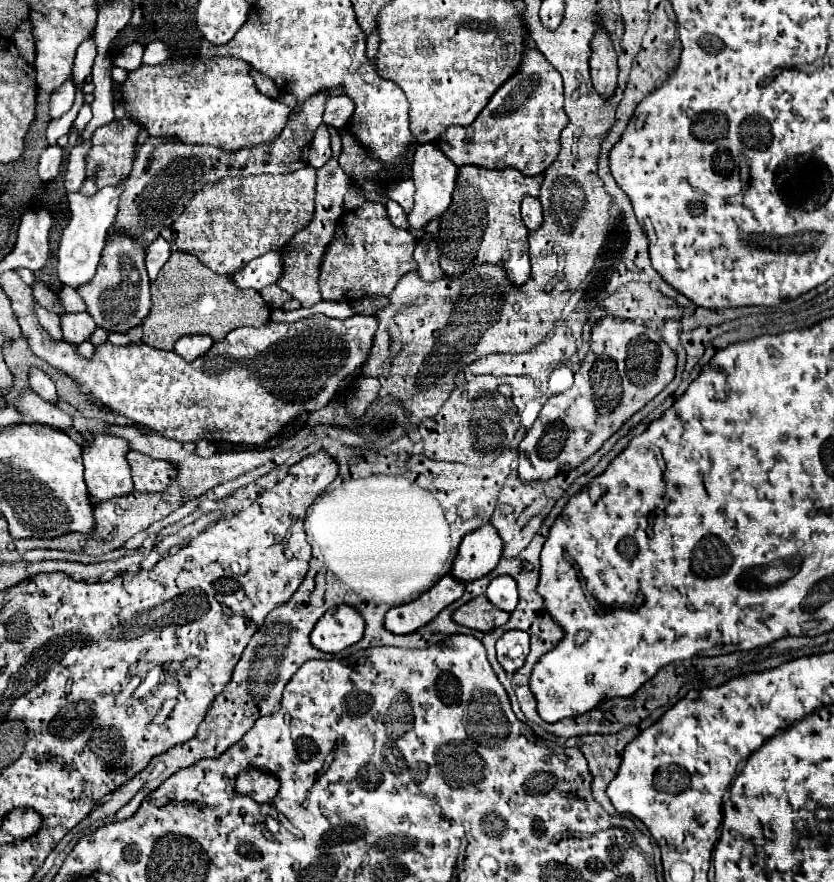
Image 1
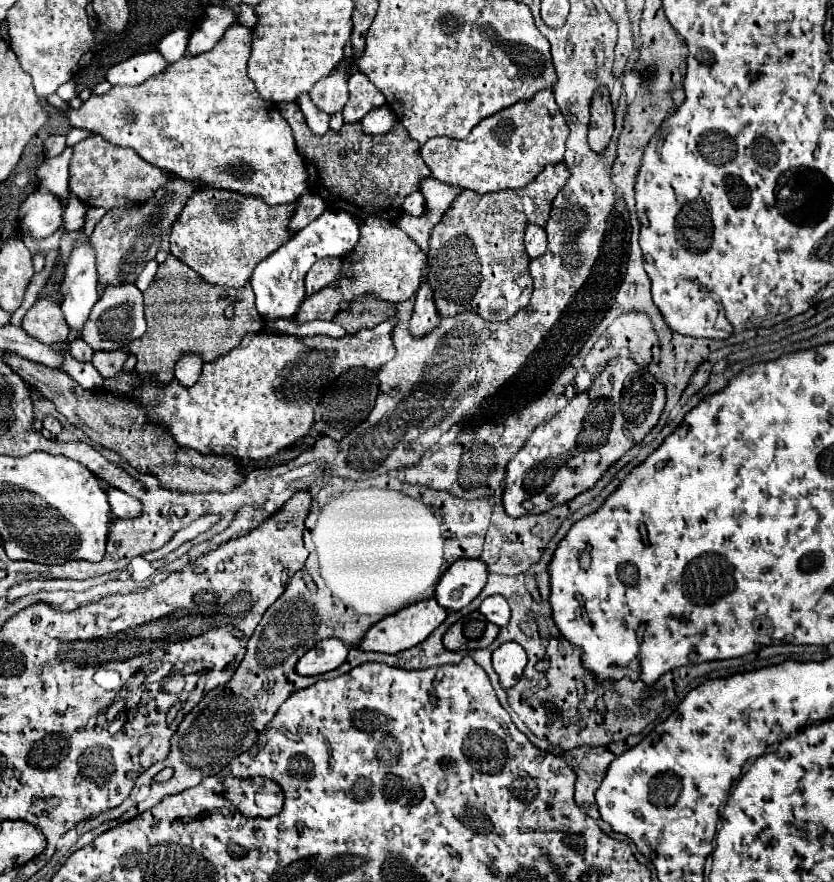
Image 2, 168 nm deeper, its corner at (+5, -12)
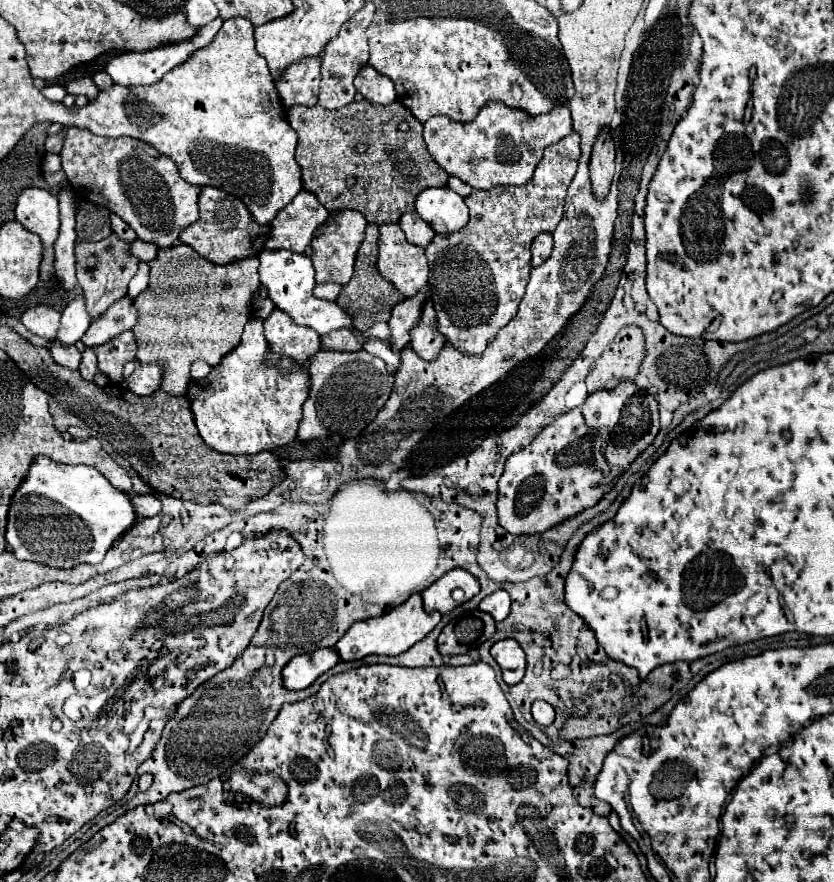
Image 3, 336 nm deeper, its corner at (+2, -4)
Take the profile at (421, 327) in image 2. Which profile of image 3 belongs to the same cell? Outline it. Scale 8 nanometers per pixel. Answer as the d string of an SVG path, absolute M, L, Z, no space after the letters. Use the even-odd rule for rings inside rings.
M428 298L424 302L424 310L418 324L410 330L410 344L424 360L432 360L436 358L444 342L446 340L436 326L436 312L432 310L432 300Z

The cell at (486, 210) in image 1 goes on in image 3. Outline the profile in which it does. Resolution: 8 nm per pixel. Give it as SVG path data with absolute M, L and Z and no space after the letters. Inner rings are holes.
M576 132L562 138L558 144L544 150L544 158L536 166L532 180L524 186L496 186L492 190L472 190L466 196L466 206L470 208L468 224L452 234L436 234L426 246L426 258L430 264L430 298L438 316L438 330L456 348L464 352L482 352L496 332L506 326L506 322L518 312L524 298L526 284L530 278L530 244L536 234L552 232L562 220L562 208L566 198L566 188L576 174L580 158L580 136Z

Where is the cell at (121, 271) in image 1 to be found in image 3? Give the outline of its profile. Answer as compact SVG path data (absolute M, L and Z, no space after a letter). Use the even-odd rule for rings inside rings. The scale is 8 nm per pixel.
M126 294L114 306L110 306L104 314L100 314L96 320L90 322L90 328L82 336L82 344L92 348L100 346L110 338L116 338L118 334L132 330L136 322L138 322L138 312L132 304L132 298Z

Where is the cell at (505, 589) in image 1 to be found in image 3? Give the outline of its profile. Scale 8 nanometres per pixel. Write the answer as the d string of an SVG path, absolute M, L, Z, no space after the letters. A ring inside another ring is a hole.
M496 590L496 592L488 594L488 596L480 602L478 608L484 610L484 612L488 612L488 614L492 614L494 620L500 622L500 620L504 620L504 618L508 616L508 612L510 612L510 596L508 596L506 590Z

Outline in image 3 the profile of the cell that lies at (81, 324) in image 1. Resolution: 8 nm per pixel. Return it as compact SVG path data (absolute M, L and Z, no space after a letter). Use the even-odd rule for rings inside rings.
M84 348L82 360L80 360L80 374L82 374L86 380L92 380L96 372L98 372L98 366L96 366L96 354L94 354L92 348Z

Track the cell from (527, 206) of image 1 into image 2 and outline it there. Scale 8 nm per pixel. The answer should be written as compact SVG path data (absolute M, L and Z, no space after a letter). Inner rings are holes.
M535 224L527 226L527 230L525 230L525 248L527 248L527 256L531 260L545 254L545 250L547 250L547 234L545 234L545 230L541 226L535 226Z

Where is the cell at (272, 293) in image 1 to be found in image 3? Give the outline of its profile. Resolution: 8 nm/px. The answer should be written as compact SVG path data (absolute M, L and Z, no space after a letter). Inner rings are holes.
M342 210L338 216L330 218L324 224L322 234L312 240L312 256L310 256L315 270L315 281L318 284L326 284L326 282L336 282L342 286L348 284L354 272L356 250L364 238L364 228L366 228L364 216L352 210Z

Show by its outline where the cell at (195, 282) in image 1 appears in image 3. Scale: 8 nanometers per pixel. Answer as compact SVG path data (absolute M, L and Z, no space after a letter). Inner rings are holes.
M174 244L174 246L170 246L170 248L164 248L164 250L160 250L158 252L158 256L154 258L154 260L150 260L150 284L148 284L148 288L140 294L140 296L136 296L134 298L134 306L136 306L136 310L138 310L138 324L134 326L134 336L136 336L136 344L138 344L138 352L136 352L136 360L138 362L142 362L142 364L160 364L162 366L162 370L164 370L164 374L162 374L162 384L160 384L160 388L164 390L164 392L168 392L168 394L174 394L174 396L184 396L186 394L186 386L188 386L188 382L192 380L190 378L190 364L194 362L194 360L206 360L210 366L216 366L218 362L220 362L220 358L224 356L224 354L228 354L232 348L236 348L238 344L240 344L240 336L242 336L242 330L244 330L244 324L252 318L252 314L254 314L254 310L252 310L252 300L254 300L254 292L258 290L258 286L260 286L260 280L258 280L258 258L248 258L246 262L234 262L232 266L216 266L216 264L208 264L204 258L200 258L200 254L196 254L190 246L186 246L186 244Z

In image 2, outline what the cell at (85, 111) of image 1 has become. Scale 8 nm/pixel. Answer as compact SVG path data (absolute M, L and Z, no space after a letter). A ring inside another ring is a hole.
M65 148L65 152L61 156L46 158L37 170L41 184L47 190L51 190L51 194L55 194L63 206L67 206L67 202L69 202L67 178L69 178L71 152L73 152L71 148Z

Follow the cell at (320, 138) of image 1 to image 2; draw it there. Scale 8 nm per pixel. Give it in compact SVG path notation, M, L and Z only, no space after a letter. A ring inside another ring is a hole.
M307 92L299 94L297 104L299 104L305 120L309 122L309 128L313 130L313 134L321 136L321 134L325 134L325 130L329 130L329 116L313 106L313 102L311 102L311 98L309 98Z

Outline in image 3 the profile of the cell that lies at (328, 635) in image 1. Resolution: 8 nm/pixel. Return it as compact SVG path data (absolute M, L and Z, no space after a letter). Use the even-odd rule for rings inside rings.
M320 648L312 654L294 656L288 666L284 666L284 686L288 686L290 690L302 690L338 662L340 656L336 648Z

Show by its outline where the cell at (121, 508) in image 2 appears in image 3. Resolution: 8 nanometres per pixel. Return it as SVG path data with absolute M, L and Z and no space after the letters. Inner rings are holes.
M134 494L134 496L130 496L130 502L140 518L154 516L160 512L160 502L152 494Z

